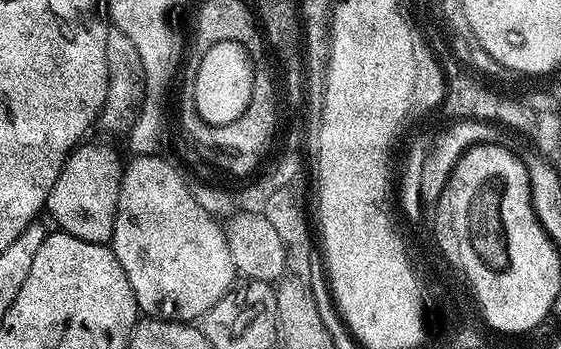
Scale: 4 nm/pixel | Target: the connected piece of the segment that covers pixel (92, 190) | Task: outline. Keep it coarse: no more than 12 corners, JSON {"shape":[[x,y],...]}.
{"shape":[[106,143],[71,151],[48,193],[53,226],[109,244],[124,159]]}

